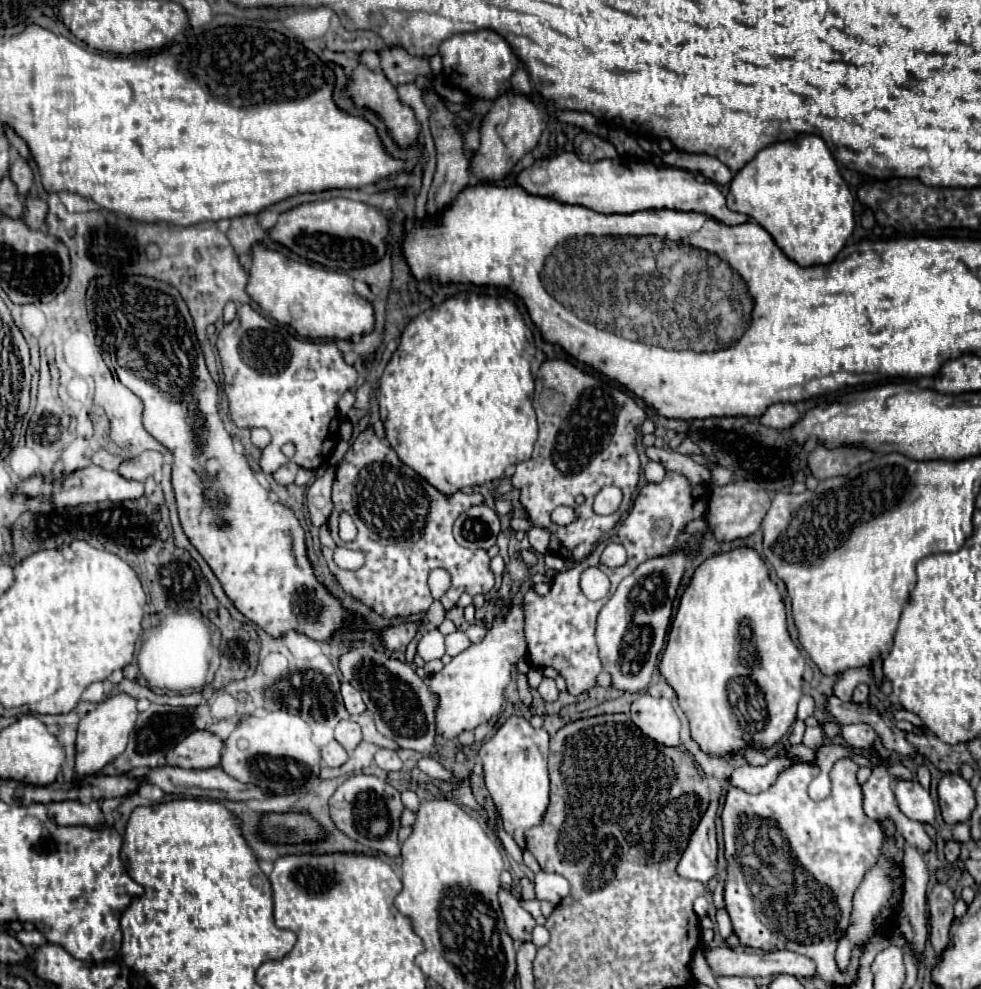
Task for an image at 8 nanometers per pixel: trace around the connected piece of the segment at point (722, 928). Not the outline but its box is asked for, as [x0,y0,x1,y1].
[717,908,733,938]

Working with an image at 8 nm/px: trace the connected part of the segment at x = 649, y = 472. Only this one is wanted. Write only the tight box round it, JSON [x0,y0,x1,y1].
[645,462,665,482]

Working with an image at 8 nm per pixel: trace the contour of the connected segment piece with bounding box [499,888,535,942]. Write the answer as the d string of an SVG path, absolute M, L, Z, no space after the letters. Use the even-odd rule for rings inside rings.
M501 888L499 890L499 904L503 908L507 934L511 938L515 938L517 942L531 940L531 932L535 928L535 920L533 920L533 916L527 910L523 910L523 906L519 904L519 898L511 890L503 890Z

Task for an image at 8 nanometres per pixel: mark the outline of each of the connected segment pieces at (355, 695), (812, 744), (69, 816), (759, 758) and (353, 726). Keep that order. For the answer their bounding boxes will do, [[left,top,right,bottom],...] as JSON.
[[341,682,365,714],[803,726,823,750],[49,802,105,826],[741,748,769,766],[335,720,363,752]]

